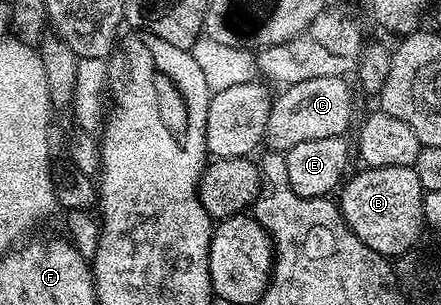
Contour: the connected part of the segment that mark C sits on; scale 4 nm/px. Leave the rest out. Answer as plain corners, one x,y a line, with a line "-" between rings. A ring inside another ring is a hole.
343,75
311,78
306,82
287,85
281,96
272,101
266,144
271,151
286,153
298,142
311,142
313,138
344,136
352,124
352,88

